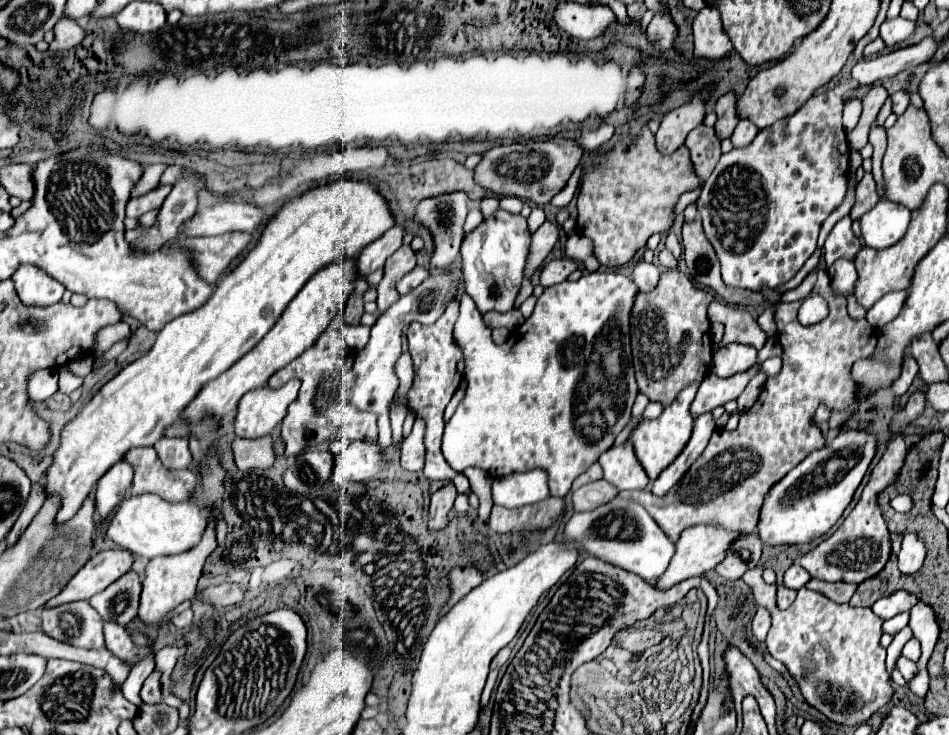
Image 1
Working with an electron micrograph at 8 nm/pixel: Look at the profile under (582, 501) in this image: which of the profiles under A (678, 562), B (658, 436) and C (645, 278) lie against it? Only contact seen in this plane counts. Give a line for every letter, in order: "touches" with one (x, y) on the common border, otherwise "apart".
A: apart
B: apart
C: apart

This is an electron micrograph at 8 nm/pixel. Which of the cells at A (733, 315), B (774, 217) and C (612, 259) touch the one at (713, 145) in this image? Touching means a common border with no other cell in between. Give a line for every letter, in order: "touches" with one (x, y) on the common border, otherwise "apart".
A: apart
B: touches (713, 168)
C: touches (692, 163)

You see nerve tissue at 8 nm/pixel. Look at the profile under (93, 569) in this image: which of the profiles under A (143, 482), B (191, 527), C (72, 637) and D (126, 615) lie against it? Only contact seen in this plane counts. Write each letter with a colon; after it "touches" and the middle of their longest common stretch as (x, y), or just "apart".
A: apart
B: touches (125, 550)
C: touches (65, 603)
D: touches (109, 584)

